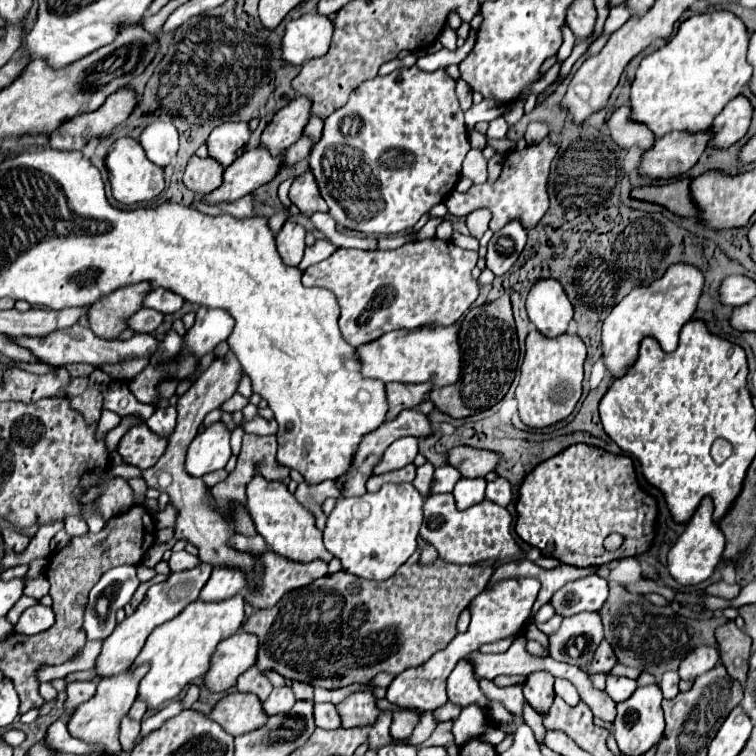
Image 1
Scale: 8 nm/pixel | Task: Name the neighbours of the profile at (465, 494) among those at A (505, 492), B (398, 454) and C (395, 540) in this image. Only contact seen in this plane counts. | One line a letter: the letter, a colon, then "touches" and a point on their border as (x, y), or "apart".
A: touches (484, 491)
B: apart
C: apart

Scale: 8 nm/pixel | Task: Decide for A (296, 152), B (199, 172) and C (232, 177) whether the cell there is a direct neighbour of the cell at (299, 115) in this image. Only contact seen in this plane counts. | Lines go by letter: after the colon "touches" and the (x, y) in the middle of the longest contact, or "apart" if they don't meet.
A: touches (293, 143)
B: apart
C: touches (269, 150)

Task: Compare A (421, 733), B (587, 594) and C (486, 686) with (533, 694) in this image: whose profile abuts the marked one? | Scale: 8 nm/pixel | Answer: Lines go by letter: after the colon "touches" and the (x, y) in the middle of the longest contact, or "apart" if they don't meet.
A: apart
B: apart
C: touches (523, 692)

